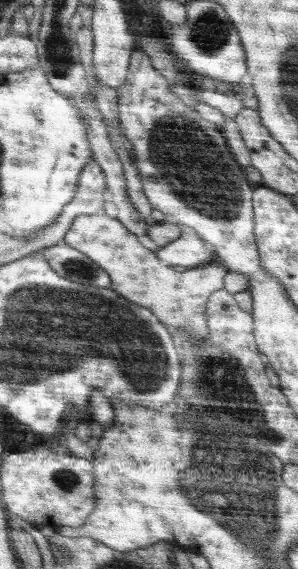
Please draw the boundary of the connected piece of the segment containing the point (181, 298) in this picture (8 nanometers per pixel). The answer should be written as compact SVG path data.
M104 212L79 215L65 242L97 261L112 276L112 289L126 299L151 309L169 327L171 333L178 335L181 329L187 329L199 343L211 335L211 325L207 318L209 303L217 291L226 287L224 279L230 271L229 265L221 258L203 267L188 268L184 272L173 266L167 267L157 252L148 249L135 234L128 231L123 221Z

